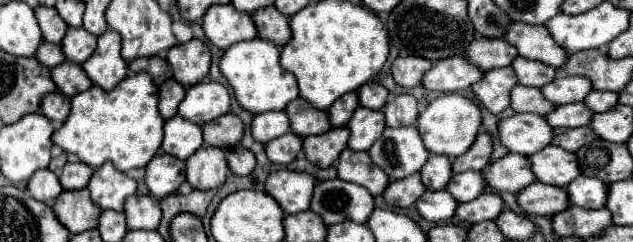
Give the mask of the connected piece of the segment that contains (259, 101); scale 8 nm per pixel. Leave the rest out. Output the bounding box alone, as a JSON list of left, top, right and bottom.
[220,38,298,114]

